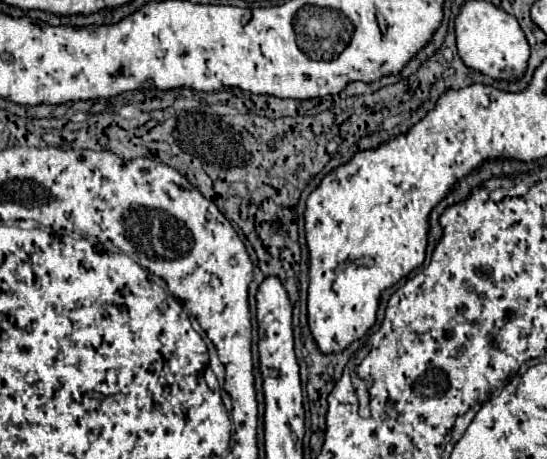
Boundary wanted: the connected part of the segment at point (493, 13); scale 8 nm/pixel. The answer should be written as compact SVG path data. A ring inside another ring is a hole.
M466 1L454 21L454 33L458 55L466 63L466 67L502 81L514 81L524 75L530 47L516 17L512 17L510 13L494 7L488 1Z

